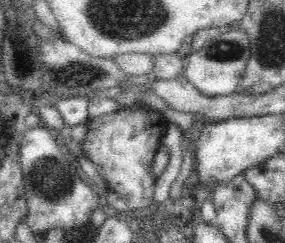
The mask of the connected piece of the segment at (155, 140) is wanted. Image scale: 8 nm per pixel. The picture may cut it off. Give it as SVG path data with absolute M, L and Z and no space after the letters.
M123 106L111 114L88 118L86 124L82 154L95 164L107 189L125 200L128 211L154 203L156 177L153 174L153 160L162 145L161 139L167 134L169 120L157 110L143 106Z

